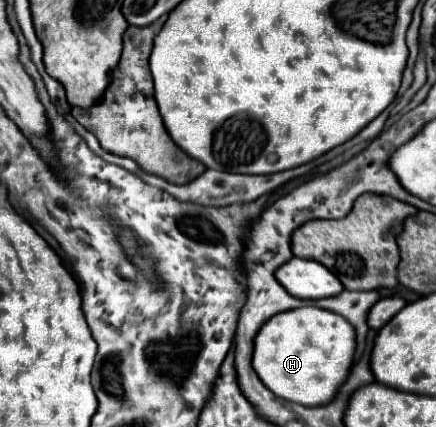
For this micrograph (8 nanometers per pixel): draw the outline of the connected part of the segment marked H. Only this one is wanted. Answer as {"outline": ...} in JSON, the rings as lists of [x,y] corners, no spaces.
{"outline":[[[302,306],[270,318],[254,338],[252,366],[278,398],[302,406],[326,406],[350,376],[356,354],[354,326],[330,310]]]}

